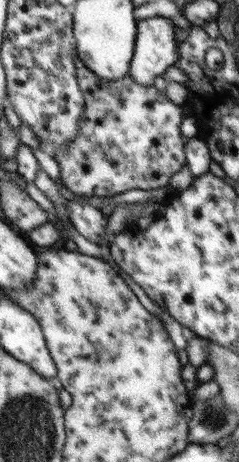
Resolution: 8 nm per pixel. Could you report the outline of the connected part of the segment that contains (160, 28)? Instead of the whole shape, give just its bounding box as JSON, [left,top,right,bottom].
[129,17,181,85]

